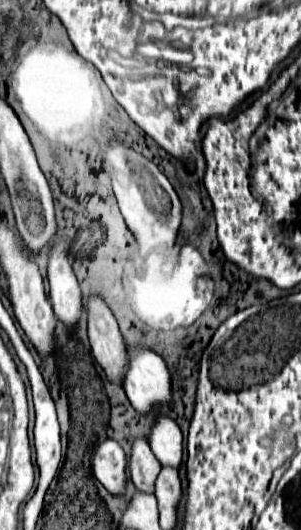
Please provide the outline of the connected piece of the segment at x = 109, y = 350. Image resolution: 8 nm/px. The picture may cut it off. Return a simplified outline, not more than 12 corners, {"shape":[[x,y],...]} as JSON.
{"shape":[[102,298],[88,304],[88,338],[96,362],[122,386],[126,346]]}

